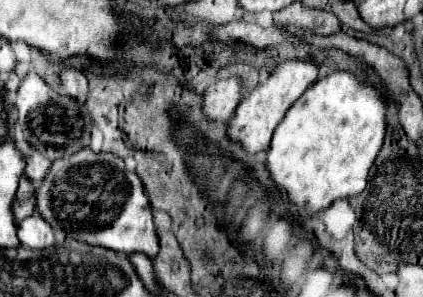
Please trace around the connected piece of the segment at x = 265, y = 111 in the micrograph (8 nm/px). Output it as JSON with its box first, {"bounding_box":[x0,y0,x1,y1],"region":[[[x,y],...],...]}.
{"bounding_box":[227,60,317,154],"region":[[[299,60],[281,62],[277,70],[267,78],[267,82],[259,84],[255,90],[251,90],[251,94],[245,100],[241,100],[241,104],[235,110],[235,116],[229,122],[227,138],[239,144],[249,154],[267,150],[273,130],[283,120],[285,112],[311,84],[315,84],[315,80],[317,80],[317,66],[313,62],[299,62]]]}

